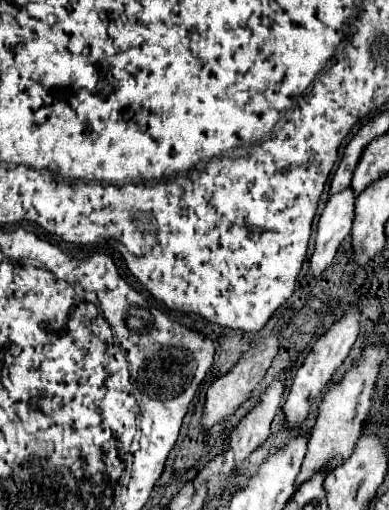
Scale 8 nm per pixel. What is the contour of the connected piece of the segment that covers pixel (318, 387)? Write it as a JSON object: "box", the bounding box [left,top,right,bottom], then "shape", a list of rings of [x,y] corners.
{"box":[283,309,359,429],"shape":[[[349,309],[311,349],[311,353],[307,355],[305,363],[297,369],[295,379],[291,383],[291,391],[287,395],[287,401],[283,405],[283,415],[285,415],[285,427],[287,429],[303,429],[303,423],[309,419],[311,407],[317,401],[317,397],[321,393],[327,391],[327,387],[331,385],[331,379],[337,371],[337,367],[341,367],[341,363],[345,361],[345,357],[349,355],[355,339],[359,335],[359,313],[357,309]]]}

